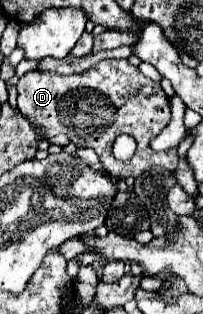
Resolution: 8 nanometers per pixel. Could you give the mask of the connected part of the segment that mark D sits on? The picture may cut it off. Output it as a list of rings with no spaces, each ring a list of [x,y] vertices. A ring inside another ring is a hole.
[[[102,59],[92,69],[66,77],[32,71],[20,77],[16,87],[18,111],[34,127],[40,127],[46,139],[64,133],[78,149],[94,149],[100,157],[100,163],[112,177],[138,177],[158,165],[168,171],[176,171],[176,151],[156,153],[150,147],[150,141],[170,123],[170,101],[158,81],[146,79],[138,67],[130,65],[126,59]],[[122,133],[132,135],[138,143],[134,157],[126,163],[112,155],[112,143]]]

